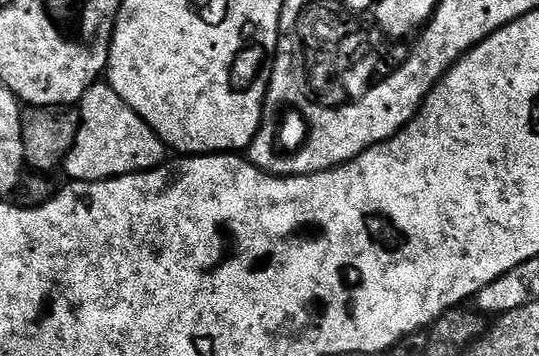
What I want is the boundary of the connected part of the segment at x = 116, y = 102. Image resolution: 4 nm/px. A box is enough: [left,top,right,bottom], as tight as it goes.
[63,83,166,181]

